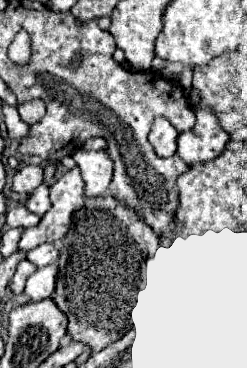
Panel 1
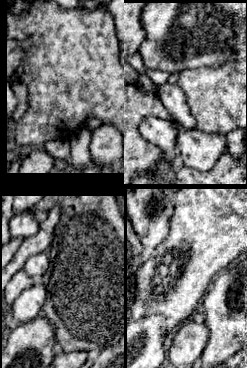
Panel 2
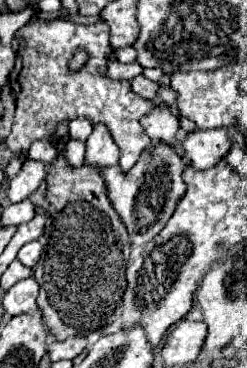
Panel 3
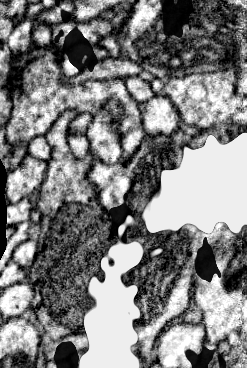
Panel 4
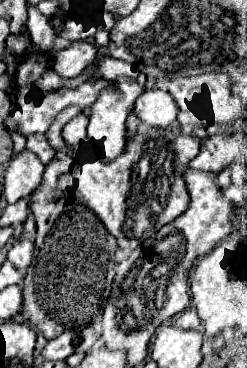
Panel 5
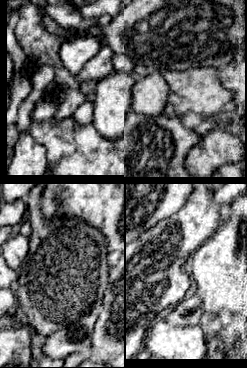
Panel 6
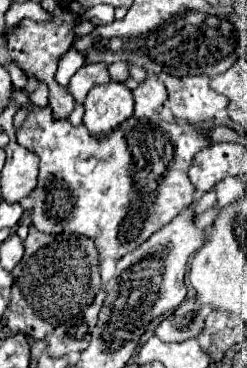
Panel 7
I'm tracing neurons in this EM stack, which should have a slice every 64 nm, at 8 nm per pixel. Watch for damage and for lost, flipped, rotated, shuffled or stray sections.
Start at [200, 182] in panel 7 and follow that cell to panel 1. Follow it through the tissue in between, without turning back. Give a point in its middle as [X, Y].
[204, 143]

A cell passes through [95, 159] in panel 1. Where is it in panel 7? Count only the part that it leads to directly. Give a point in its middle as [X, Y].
[108, 106]

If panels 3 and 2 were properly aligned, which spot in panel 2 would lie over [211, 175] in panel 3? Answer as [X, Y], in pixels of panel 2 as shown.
[209, 177]

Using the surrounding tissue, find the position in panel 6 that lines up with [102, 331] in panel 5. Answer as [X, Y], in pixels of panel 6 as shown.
[102, 329]

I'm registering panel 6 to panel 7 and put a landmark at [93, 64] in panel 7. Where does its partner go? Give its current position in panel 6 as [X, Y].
[100, 55]

